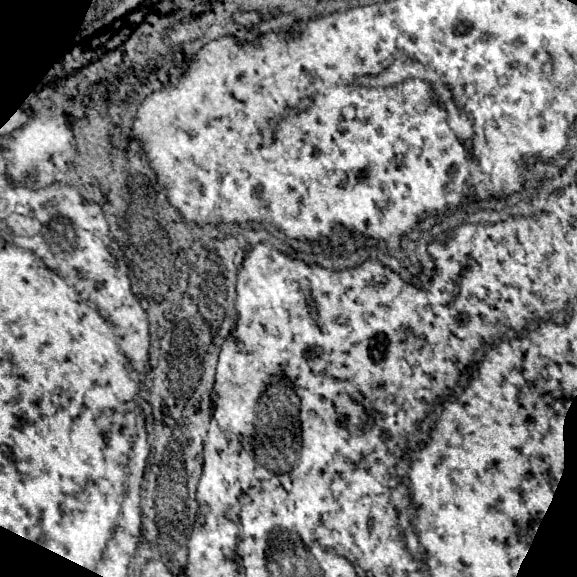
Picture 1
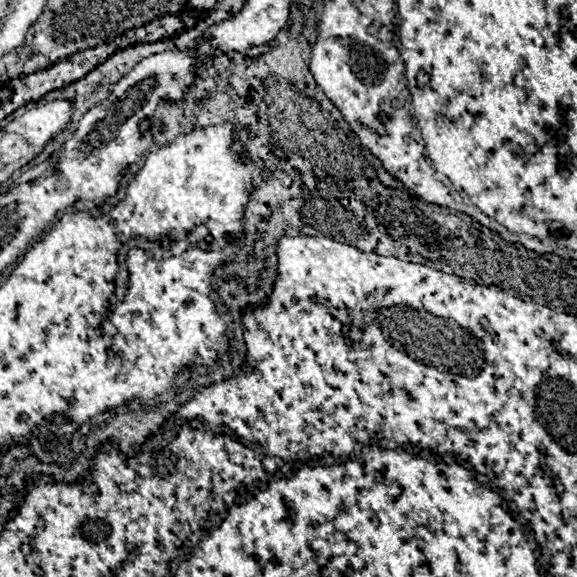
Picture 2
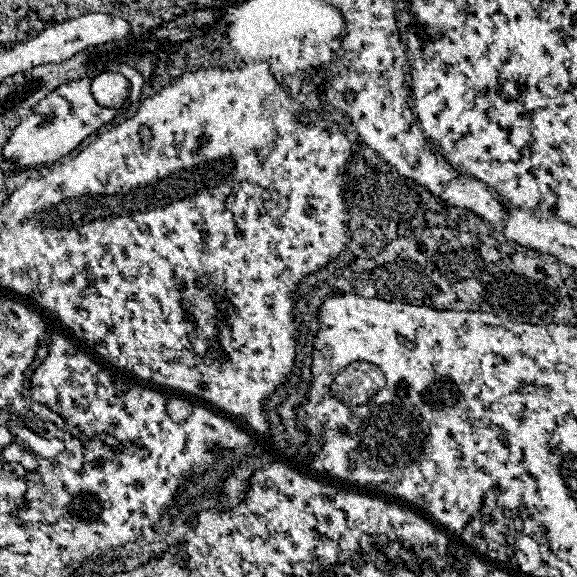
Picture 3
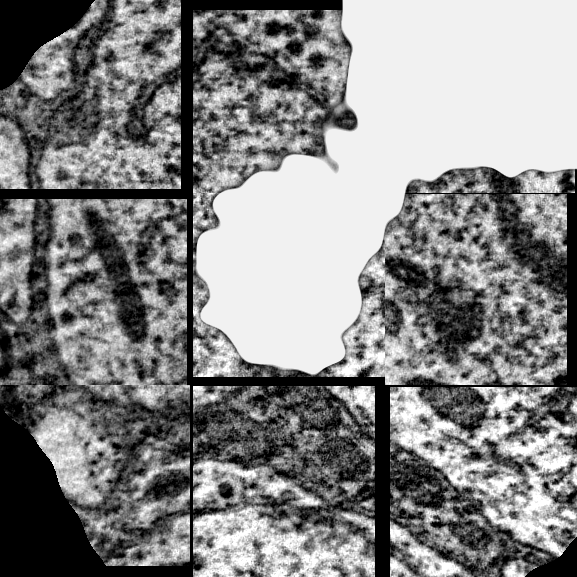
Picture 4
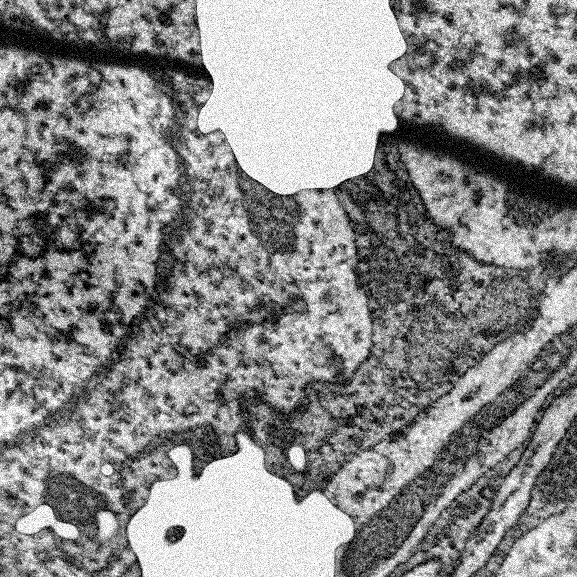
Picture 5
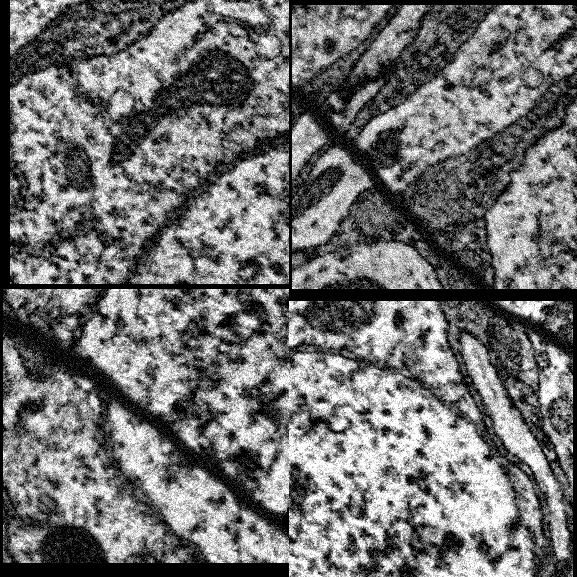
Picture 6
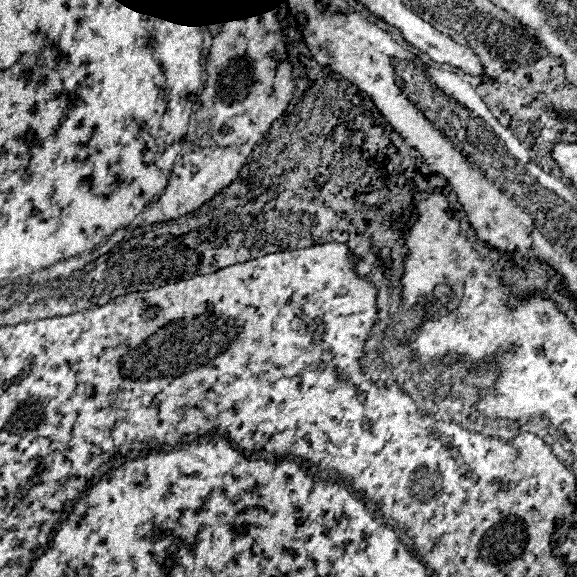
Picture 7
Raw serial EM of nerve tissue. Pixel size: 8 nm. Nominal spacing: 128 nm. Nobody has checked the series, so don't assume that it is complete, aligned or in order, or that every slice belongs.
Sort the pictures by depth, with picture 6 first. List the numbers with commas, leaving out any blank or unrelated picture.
6, 5, 7, 2, 1, 4, 3

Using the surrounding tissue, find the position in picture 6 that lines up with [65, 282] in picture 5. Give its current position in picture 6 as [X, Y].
[220, 299]

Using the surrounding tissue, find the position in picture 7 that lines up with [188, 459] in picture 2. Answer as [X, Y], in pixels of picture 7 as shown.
[398, 480]

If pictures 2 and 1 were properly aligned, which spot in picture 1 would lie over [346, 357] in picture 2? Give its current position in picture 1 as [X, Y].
[332, 335]

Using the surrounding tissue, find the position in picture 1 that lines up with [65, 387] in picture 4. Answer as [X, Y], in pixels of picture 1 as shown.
[96, 111]

